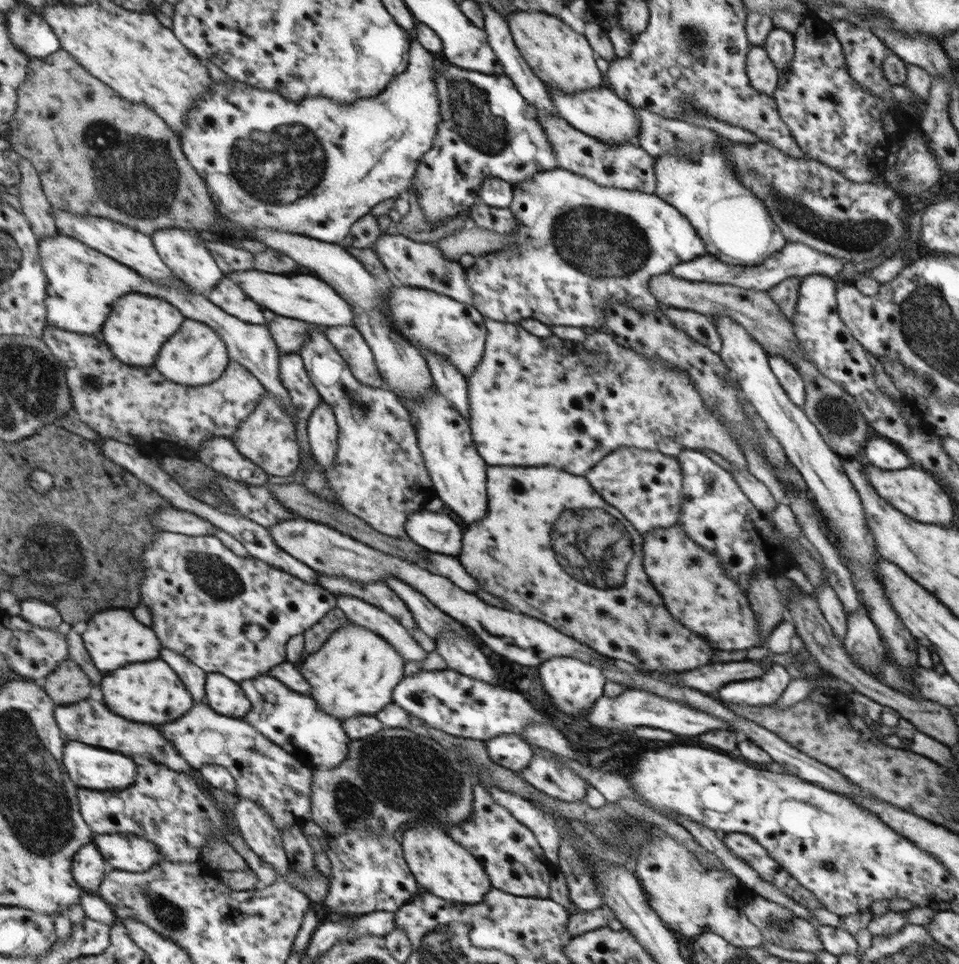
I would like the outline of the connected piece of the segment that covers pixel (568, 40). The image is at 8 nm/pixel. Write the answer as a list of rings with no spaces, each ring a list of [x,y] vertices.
[[[508,10],[506,22],[511,22],[511,34],[515,34],[515,46],[523,50],[525,62],[531,62],[533,74],[549,87],[555,87],[565,93],[585,90],[601,84],[601,74],[587,40],[573,32],[567,24],[557,20],[557,16],[547,12],[517,12]]]

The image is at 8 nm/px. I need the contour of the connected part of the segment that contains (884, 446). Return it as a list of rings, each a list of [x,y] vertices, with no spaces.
[[[885,437],[868,440],[863,447],[862,461],[883,470],[899,470],[910,467],[910,460],[901,448]]]

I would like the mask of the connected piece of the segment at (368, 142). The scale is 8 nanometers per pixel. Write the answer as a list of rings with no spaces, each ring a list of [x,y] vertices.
[[[412,39],[409,49],[409,64],[406,66],[406,70],[379,94],[367,98],[357,98],[353,104],[345,104],[345,106],[337,104],[331,98],[325,98],[325,96],[293,102],[293,100],[283,98],[283,94],[279,94],[275,90],[249,86],[238,82],[237,79],[229,78],[225,82],[212,82],[213,91],[205,93],[197,101],[197,105],[187,113],[187,119],[185,119],[187,127],[180,135],[183,151],[186,152],[187,158],[190,159],[198,173],[206,179],[211,198],[214,199],[215,206],[222,217],[241,223],[244,227],[271,227],[295,234],[304,234],[323,242],[345,243],[354,228],[354,222],[369,213],[373,205],[382,200],[406,194],[414,178],[415,169],[418,168],[419,159],[427,153],[427,150],[431,149],[435,136],[435,125],[439,121],[439,102],[437,102],[437,94],[435,94],[435,86],[432,82],[432,77],[436,74],[433,60],[431,52]]]

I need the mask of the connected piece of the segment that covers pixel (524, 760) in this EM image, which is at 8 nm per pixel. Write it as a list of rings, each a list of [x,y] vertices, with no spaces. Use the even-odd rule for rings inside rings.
[[[517,734],[497,735],[484,741],[484,745],[491,762],[507,770],[520,772],[531,759],[531,747]]]

